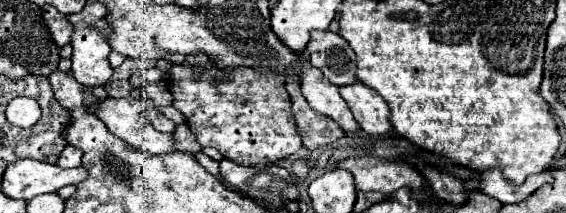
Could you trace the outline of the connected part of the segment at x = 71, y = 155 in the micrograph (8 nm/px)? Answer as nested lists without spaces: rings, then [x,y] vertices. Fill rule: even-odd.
[[[66,146],[58,158],[58,166],[62,168],[76,168],[80,166],[80,160],[82,160],[82,150],[76,148],[76,146]]]

